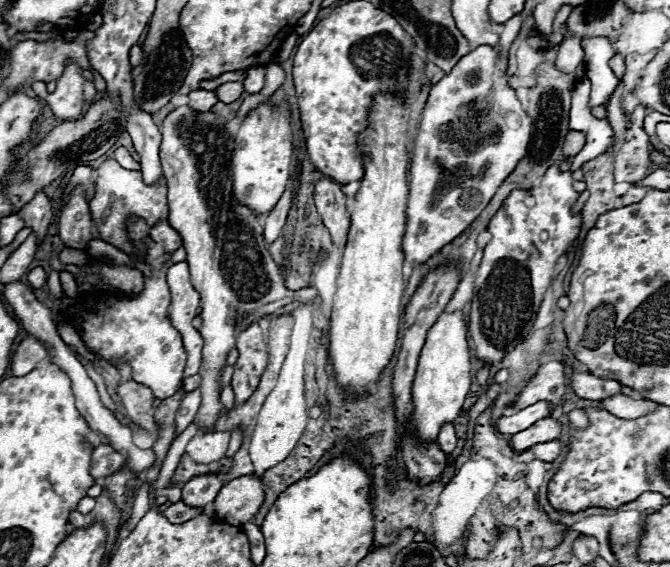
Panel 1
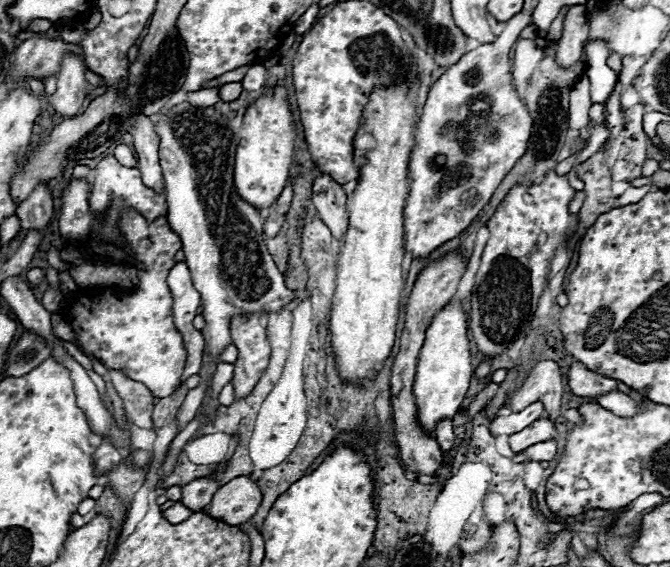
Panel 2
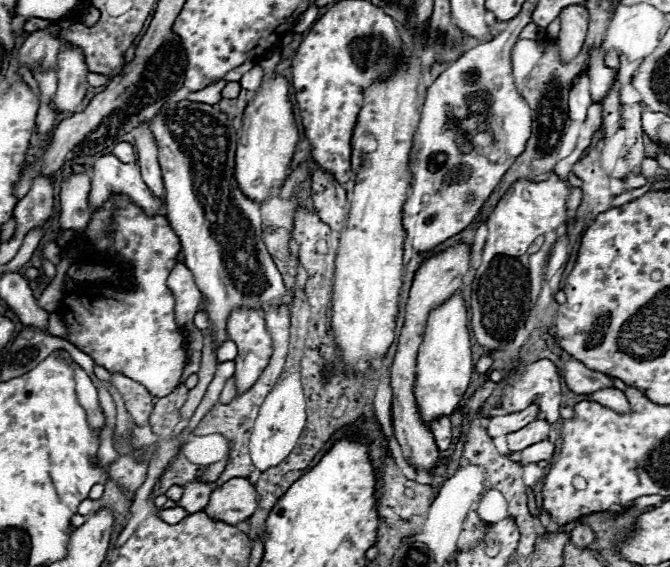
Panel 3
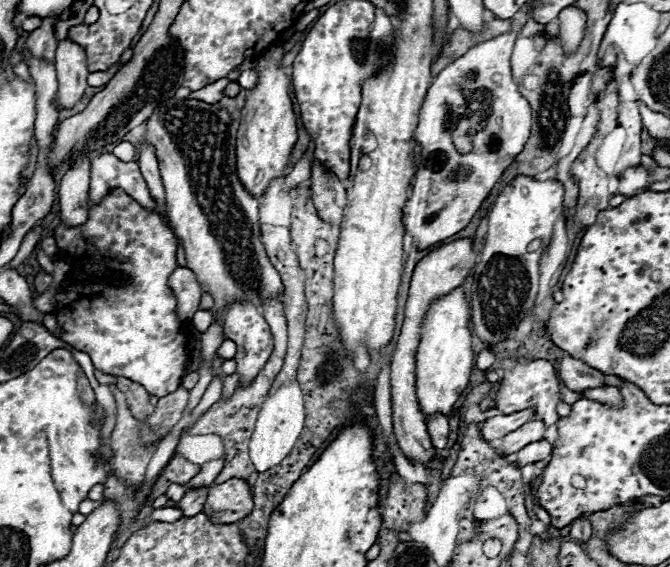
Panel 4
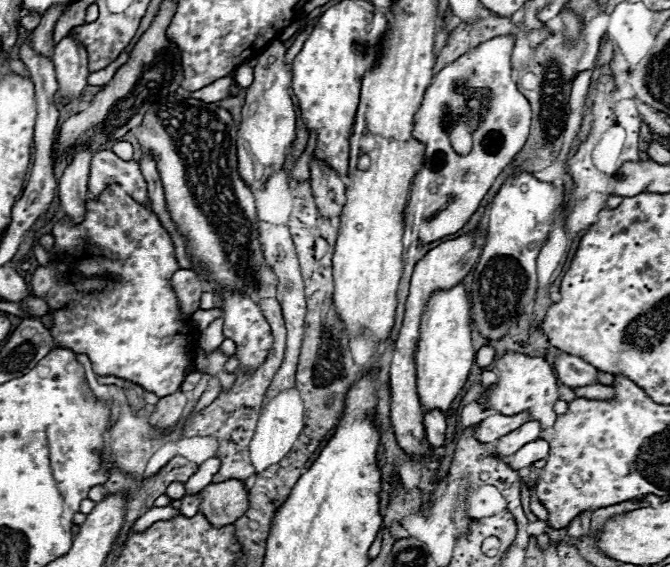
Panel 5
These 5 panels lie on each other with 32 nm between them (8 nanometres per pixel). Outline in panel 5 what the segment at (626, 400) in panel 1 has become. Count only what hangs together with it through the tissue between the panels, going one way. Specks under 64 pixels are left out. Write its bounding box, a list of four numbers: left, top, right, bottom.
[572,384,614,400]

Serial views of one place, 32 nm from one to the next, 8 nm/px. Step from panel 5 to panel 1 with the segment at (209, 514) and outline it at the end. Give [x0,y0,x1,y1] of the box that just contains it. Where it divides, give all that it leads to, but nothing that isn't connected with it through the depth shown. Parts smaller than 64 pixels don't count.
[214,476,262,526]

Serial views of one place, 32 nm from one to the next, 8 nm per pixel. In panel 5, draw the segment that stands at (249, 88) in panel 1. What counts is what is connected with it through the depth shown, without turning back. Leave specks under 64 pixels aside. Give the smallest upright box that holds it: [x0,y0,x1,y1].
[234,64,254,88]

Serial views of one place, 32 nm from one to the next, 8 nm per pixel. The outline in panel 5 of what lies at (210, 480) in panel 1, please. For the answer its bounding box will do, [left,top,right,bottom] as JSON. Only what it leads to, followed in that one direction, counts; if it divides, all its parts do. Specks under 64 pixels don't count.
[180,494,200,516]

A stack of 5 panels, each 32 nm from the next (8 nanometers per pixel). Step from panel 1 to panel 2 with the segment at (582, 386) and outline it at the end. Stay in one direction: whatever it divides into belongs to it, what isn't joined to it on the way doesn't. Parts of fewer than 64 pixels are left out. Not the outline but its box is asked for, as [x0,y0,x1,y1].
[568,362,616,398]

